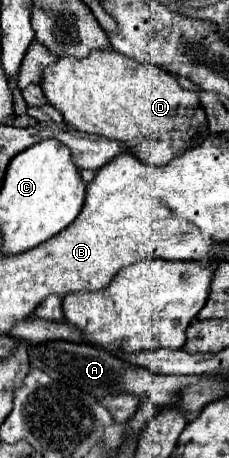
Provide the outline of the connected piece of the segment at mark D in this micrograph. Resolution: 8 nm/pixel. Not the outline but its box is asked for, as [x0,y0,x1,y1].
[40,50,210,166]

